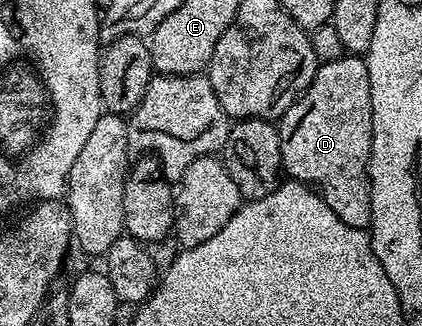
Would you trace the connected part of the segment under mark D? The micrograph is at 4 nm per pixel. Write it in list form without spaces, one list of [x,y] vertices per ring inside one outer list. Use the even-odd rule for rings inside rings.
[[[345,55],[333,61],[323,62],[317,68],[314,79],[308,84],[307,89],[279,117],[278,132],[280,134],[280,164],[283,172],[293,181],[303,181],[309,186],[315,187],[320,196],[323,197],[325,203],[334,211],[334,215],[338,215],[338,219],[342,219],[342,223],[346,223],[350,227],[368,229],[372,223],[372,188],[370,187],[370,179],[368,178],[368,152],[370,151],[370,143],[372,142],[372,104],[370,103],[370,75],[368,74],[367,60],[360,55]]]

